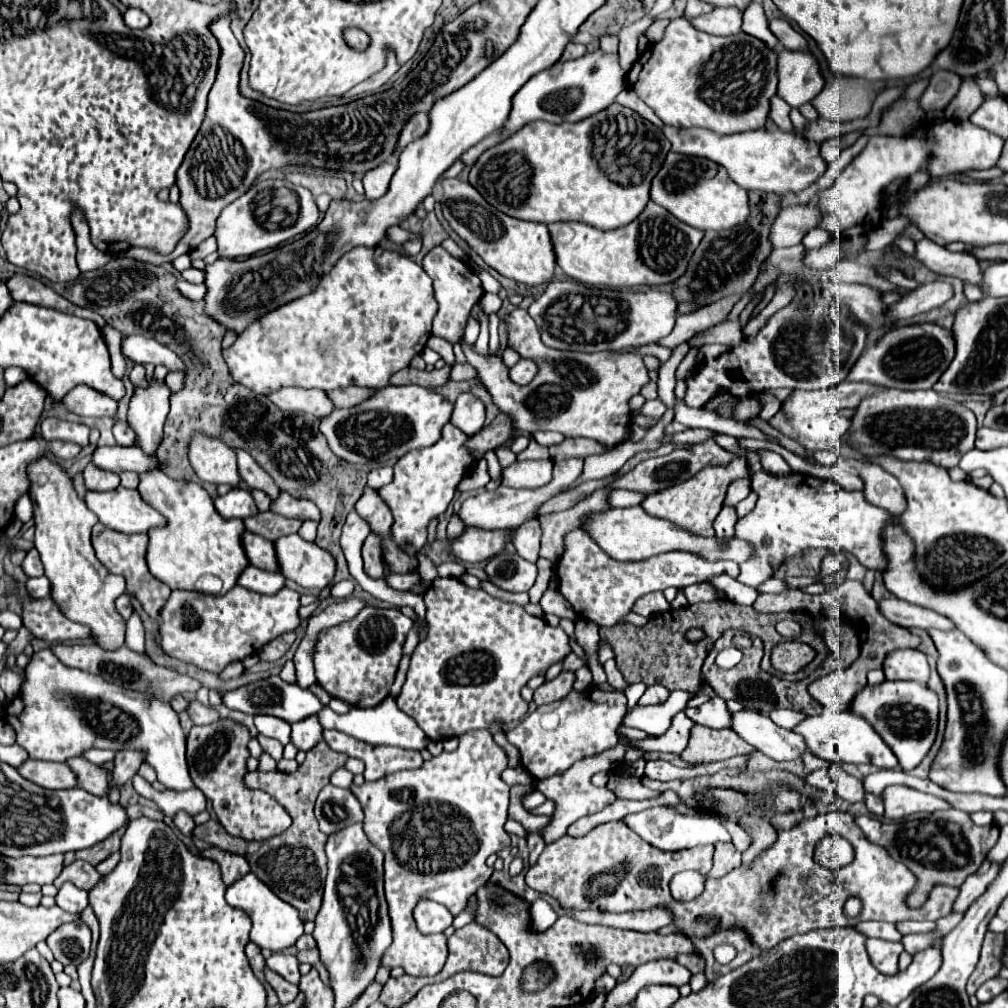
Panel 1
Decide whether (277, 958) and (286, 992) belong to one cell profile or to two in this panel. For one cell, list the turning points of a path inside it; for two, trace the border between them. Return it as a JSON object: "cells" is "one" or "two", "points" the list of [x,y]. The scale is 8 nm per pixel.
{"cells":"two","points":[[266,969],[275,971],[276,973],[278,973],[279,976],[283,977],[283,980],[286,980],[291,984],[299,986]]}

